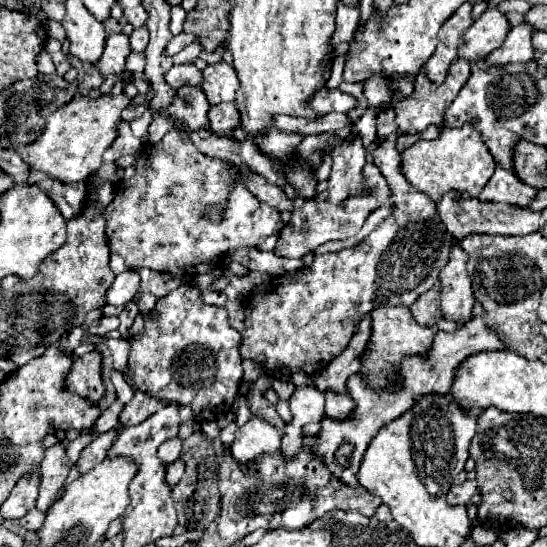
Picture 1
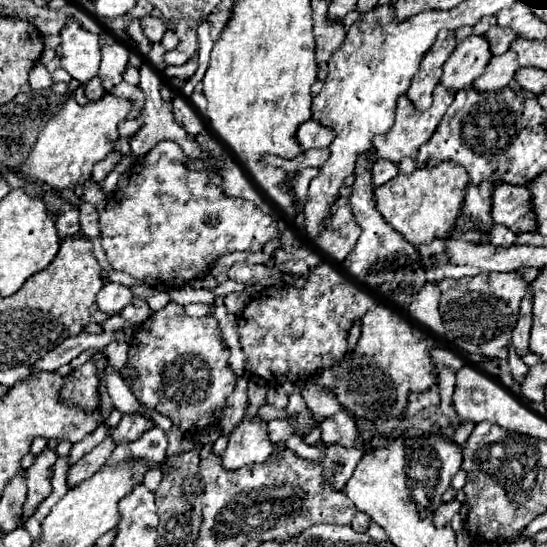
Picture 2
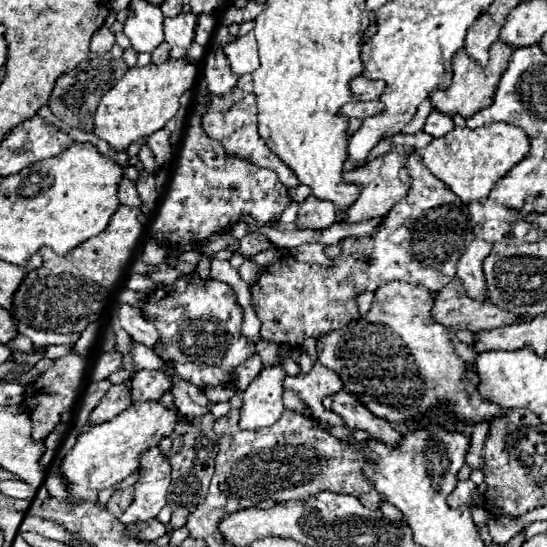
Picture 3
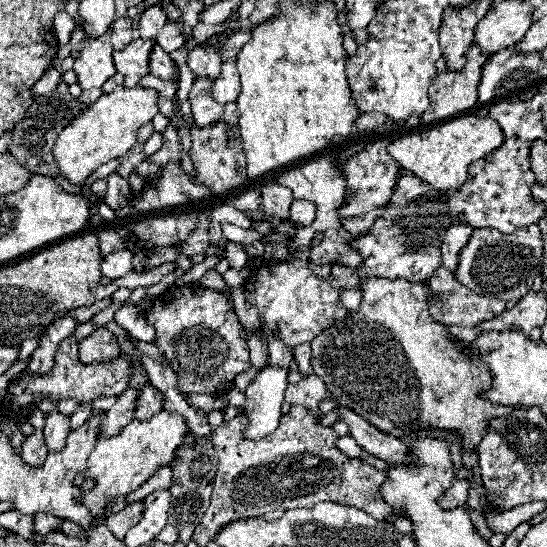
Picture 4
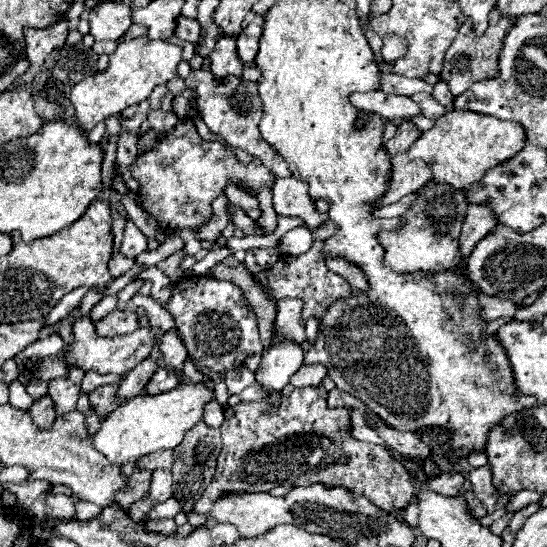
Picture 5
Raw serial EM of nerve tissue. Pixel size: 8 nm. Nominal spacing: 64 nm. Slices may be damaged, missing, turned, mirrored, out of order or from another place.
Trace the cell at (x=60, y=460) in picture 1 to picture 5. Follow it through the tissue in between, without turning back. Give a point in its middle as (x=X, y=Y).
(x=65, y=396)

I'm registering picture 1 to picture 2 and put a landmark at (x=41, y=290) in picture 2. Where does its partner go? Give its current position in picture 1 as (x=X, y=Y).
(x=51, y=277)

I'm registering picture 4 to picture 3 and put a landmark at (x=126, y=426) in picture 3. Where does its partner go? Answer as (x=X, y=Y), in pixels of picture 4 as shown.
(x=125, y=447)

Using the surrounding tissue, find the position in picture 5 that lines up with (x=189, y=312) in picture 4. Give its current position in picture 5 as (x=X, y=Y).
(x=202, y=298)

